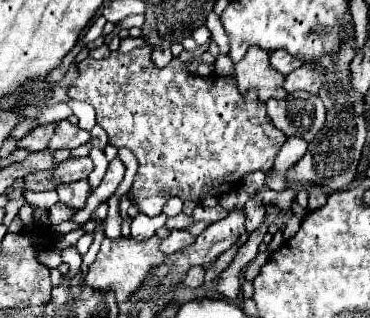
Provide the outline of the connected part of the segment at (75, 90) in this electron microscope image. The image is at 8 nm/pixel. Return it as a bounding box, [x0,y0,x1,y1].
[67,48,287,216]

